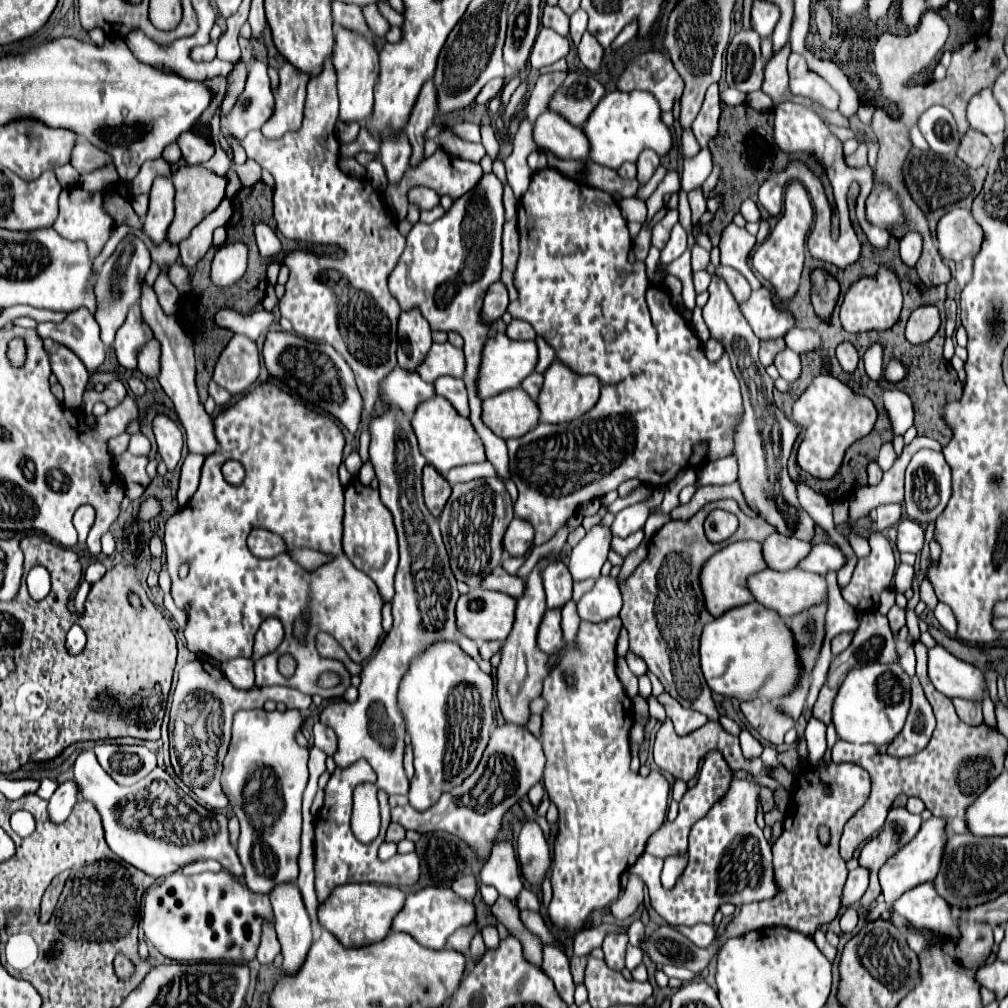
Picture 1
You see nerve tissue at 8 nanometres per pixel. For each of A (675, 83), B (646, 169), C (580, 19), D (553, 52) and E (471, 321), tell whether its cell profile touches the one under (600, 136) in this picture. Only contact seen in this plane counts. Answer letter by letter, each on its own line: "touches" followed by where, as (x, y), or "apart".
A: touches (645, 91)
B: touches (649, 149)
C: apart
D: apart
E: apart

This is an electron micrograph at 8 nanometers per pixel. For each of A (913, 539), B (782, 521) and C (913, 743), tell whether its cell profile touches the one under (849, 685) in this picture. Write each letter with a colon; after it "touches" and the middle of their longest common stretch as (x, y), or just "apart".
A: apart
B: apart
C: touches (907, 714)

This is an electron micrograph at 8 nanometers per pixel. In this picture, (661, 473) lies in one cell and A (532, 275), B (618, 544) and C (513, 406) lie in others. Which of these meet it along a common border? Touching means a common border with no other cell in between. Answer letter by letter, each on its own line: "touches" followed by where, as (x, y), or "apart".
A: touches (655, 345)
B: apart
C: touches (523, 434)

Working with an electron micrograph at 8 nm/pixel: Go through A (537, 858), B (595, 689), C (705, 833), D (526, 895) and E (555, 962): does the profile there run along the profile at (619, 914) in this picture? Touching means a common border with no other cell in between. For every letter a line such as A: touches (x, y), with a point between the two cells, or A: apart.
A: apart
B: touches (614, 899)
C: touches (638, 876)
D: apart
E: apart

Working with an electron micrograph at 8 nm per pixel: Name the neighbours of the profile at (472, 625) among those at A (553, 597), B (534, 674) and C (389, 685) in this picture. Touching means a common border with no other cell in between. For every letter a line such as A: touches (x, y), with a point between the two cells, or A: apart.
A: apart
B: touches (513, 622)
C: touches (455, 616)

